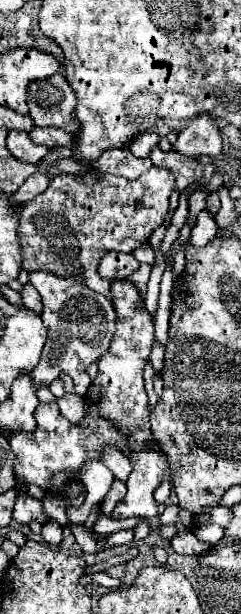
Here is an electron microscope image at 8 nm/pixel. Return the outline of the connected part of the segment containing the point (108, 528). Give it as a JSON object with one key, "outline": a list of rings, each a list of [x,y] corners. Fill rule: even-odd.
{"outline":[[[100,515],[94,523],[93,531],[100,535],[109,535],[125,529],[133,529],[141,523],[146,523],[150,529],[161,525],[160,516],[151,519],[146,517],[131,517],[124,520],[112,520],[106,515]]]}

